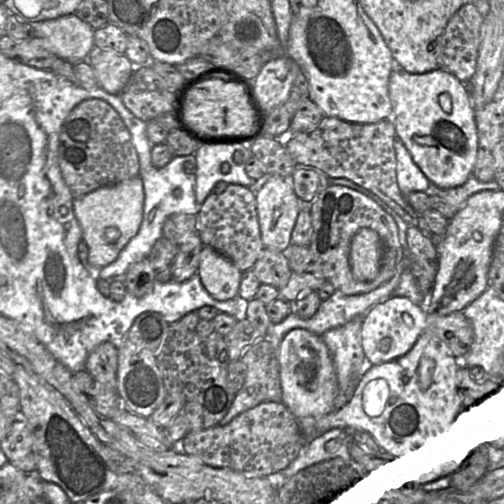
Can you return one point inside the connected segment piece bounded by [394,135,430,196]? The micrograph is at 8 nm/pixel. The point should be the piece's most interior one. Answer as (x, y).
(409, 176)

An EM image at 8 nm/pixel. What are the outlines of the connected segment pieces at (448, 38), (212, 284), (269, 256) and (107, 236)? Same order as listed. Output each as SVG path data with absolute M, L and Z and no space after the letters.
M473 3L463 5L449 19L437 45L438 67L453 74L465 85L469 84L476 72L483 20L484 16Z
M203 246L200 252L197 275L215 299L226 301L239 297L242 271L209 246Z
M266 248L251 270L254 271L261 284L274 286L279 291L287 285L292 275L283 252Z
M139 175L116 184L99 187L73 200L74 214L89 249L90 268L99 270L112 263L137 234L143 218L144 188Z

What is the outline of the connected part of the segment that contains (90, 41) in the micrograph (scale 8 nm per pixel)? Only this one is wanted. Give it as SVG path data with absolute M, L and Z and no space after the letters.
M76 14L32 24L33 37L40 38L43 46L57 58L72 64L87 61L94 47L94 29Z

